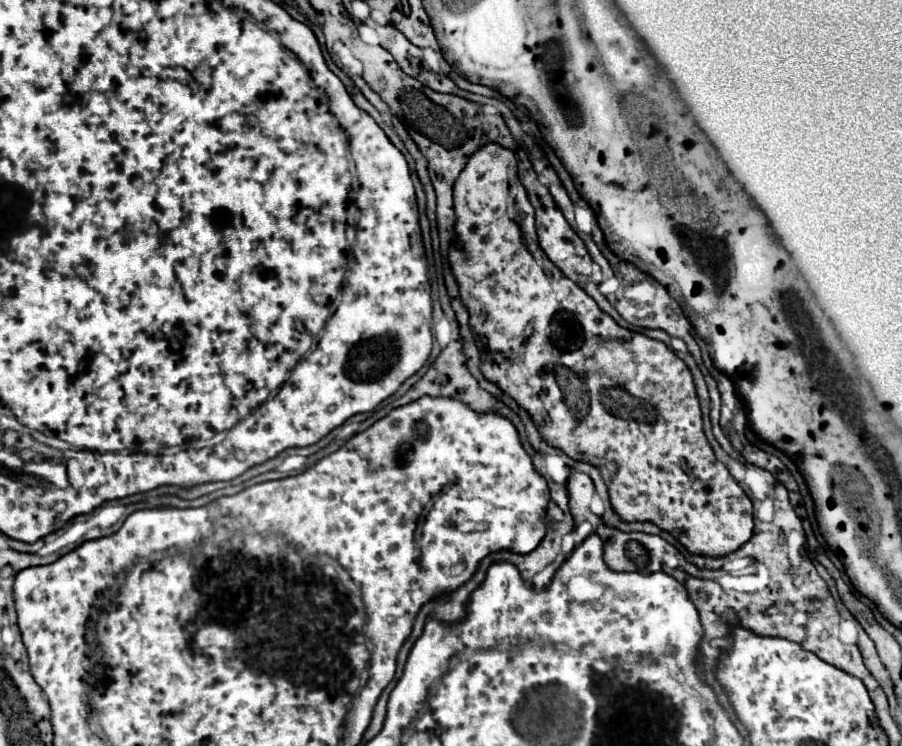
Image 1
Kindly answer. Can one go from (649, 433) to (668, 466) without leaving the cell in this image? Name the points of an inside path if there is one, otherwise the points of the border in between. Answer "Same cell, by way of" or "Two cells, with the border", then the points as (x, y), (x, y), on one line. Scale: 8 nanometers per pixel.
Same cell, by way of (661, 460)

